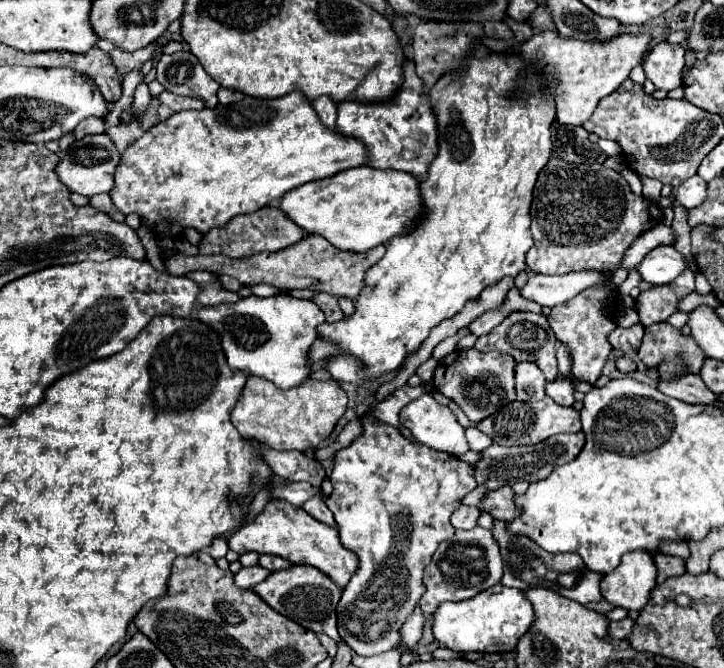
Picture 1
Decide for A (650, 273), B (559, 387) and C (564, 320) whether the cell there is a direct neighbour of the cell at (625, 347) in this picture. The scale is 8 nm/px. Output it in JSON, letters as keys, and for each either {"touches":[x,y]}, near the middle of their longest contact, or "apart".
{"A":"apart","B":"apart","C":{"touches":[610,342]}}

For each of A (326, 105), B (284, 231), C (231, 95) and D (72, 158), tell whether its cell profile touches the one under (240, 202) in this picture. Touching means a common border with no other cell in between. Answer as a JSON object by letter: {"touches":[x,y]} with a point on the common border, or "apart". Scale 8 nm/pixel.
{"A":{"touches":[320,121]},"B":{"touches":[235,216]},"C":{"touches":[231,103]},"D":{"touches":[114,173]}}

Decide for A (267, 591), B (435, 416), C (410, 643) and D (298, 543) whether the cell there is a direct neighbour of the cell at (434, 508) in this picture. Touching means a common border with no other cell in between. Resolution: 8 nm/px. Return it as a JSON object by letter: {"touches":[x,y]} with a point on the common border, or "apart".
{"A":{"touches":[336,615]},"B":{"touches":[438,450]},"C":{"touches":[402,625]},"D":{"touches":[352,552]}}

